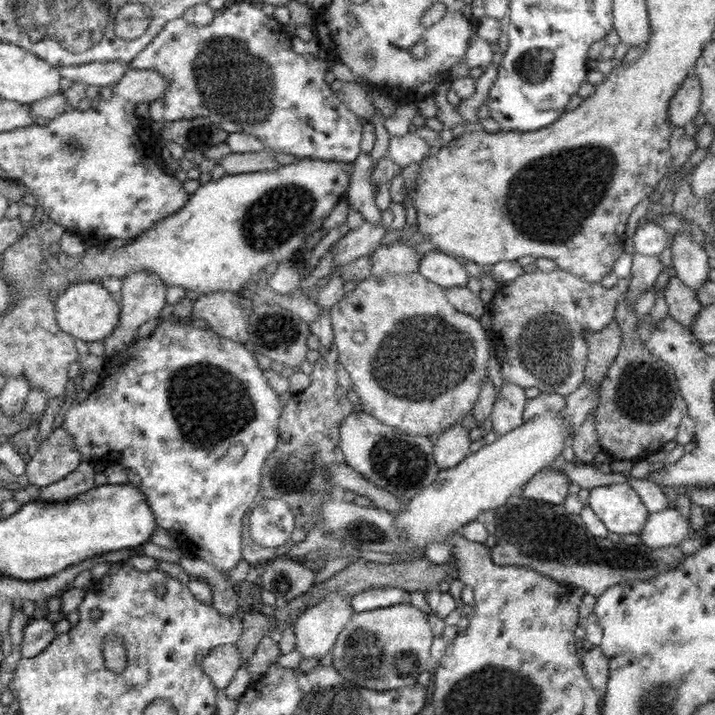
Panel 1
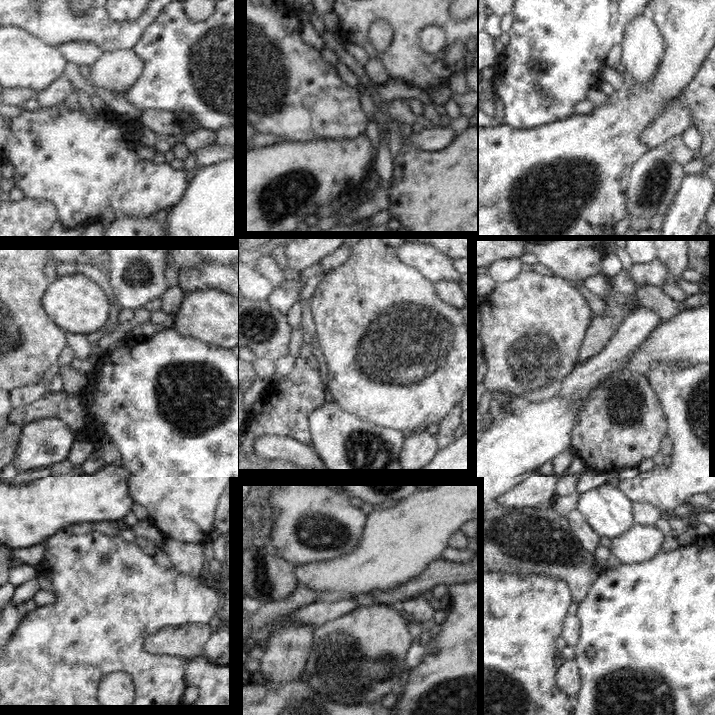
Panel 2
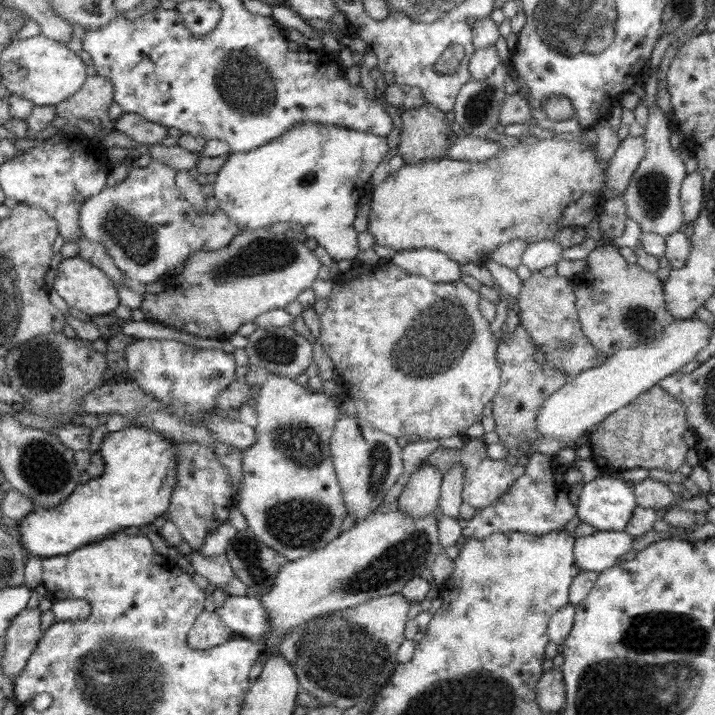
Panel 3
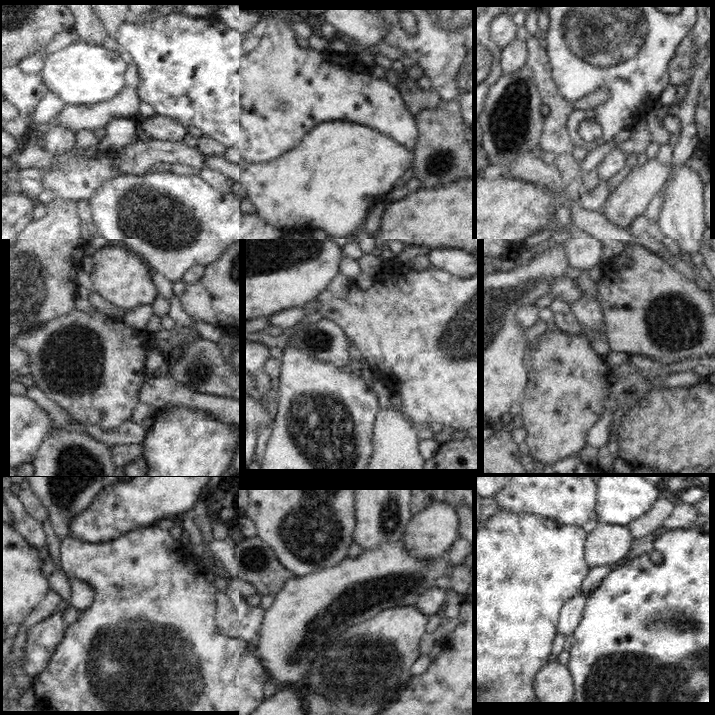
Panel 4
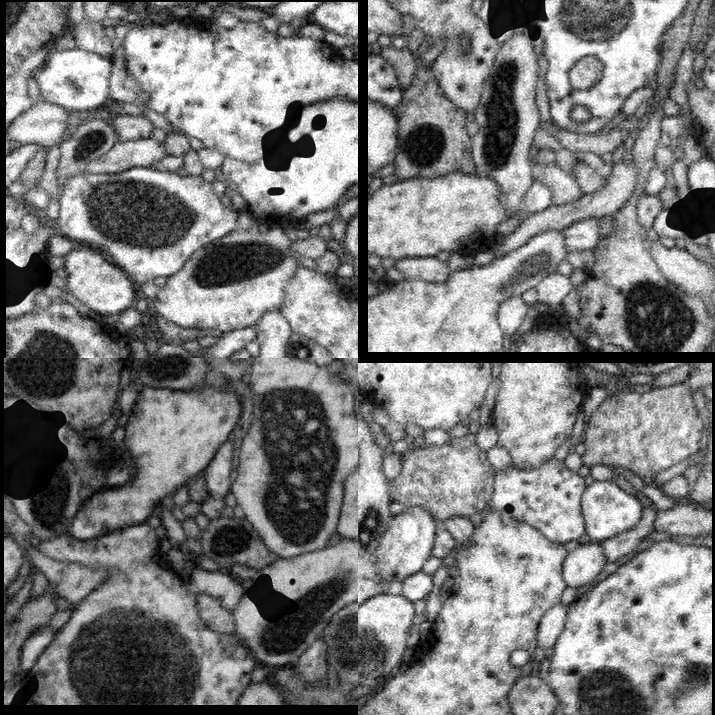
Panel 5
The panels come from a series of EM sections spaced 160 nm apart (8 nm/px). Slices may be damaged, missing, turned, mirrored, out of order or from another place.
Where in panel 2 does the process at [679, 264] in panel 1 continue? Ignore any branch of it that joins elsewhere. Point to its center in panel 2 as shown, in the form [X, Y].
[685, 215]

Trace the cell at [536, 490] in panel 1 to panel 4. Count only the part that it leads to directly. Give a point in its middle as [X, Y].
[494, 465]

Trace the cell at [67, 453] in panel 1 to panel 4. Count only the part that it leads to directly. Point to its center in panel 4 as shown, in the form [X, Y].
[188, 451]

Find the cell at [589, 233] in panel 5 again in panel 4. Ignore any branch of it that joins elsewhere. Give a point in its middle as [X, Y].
[583, 251]

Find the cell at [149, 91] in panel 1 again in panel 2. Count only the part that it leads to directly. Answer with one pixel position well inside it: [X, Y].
[117, 71]

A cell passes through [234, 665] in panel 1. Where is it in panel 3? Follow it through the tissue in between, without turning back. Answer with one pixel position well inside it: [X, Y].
[208, 632]

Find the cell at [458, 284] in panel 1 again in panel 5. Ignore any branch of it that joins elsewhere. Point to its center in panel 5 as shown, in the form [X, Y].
[428, 268]

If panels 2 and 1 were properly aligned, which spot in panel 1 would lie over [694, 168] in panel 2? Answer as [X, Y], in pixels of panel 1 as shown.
[698, 160]

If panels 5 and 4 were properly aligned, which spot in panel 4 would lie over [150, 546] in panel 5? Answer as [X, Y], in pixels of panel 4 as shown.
[169, 548]

